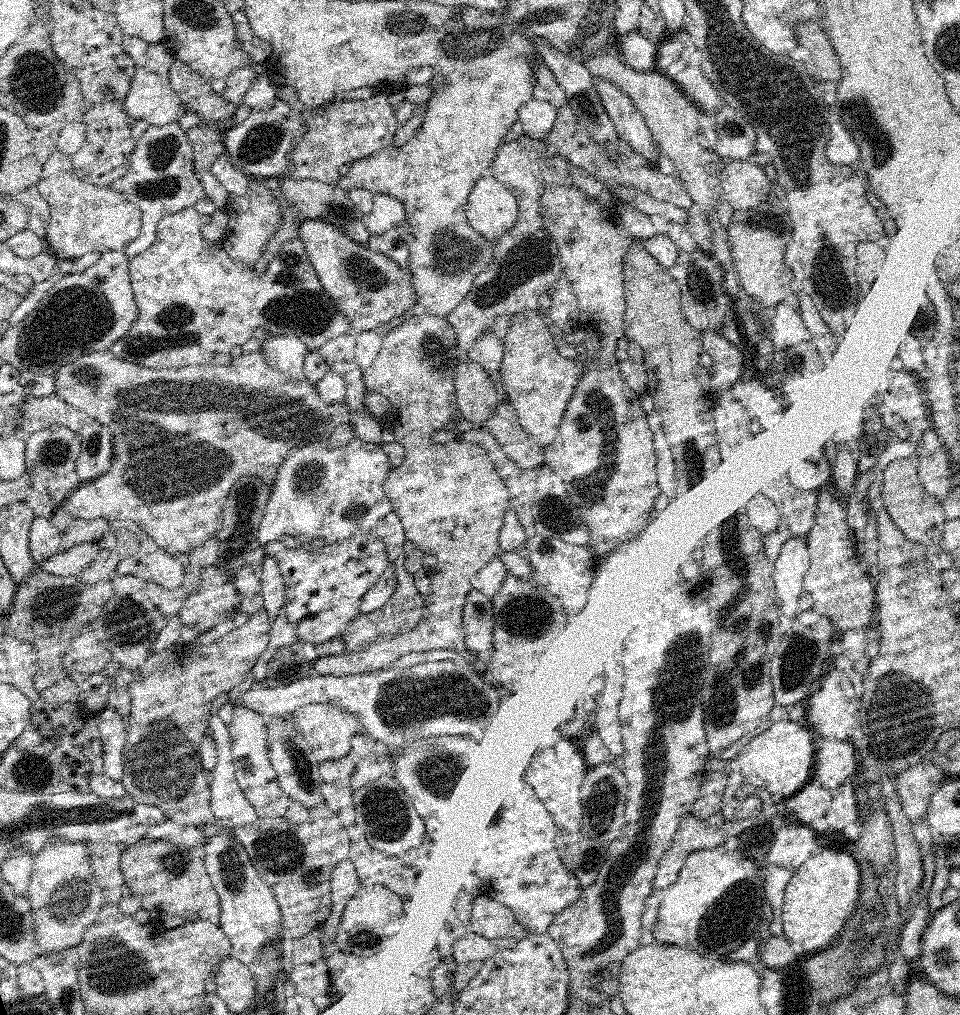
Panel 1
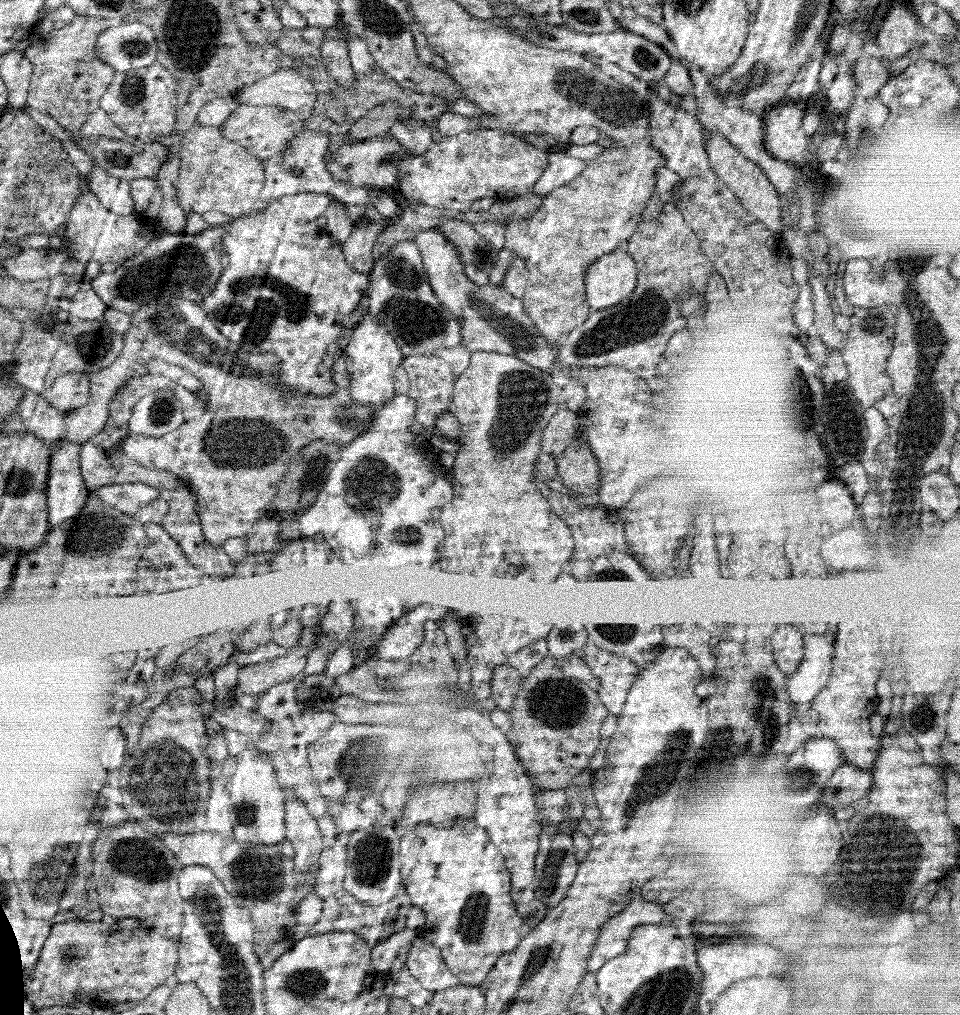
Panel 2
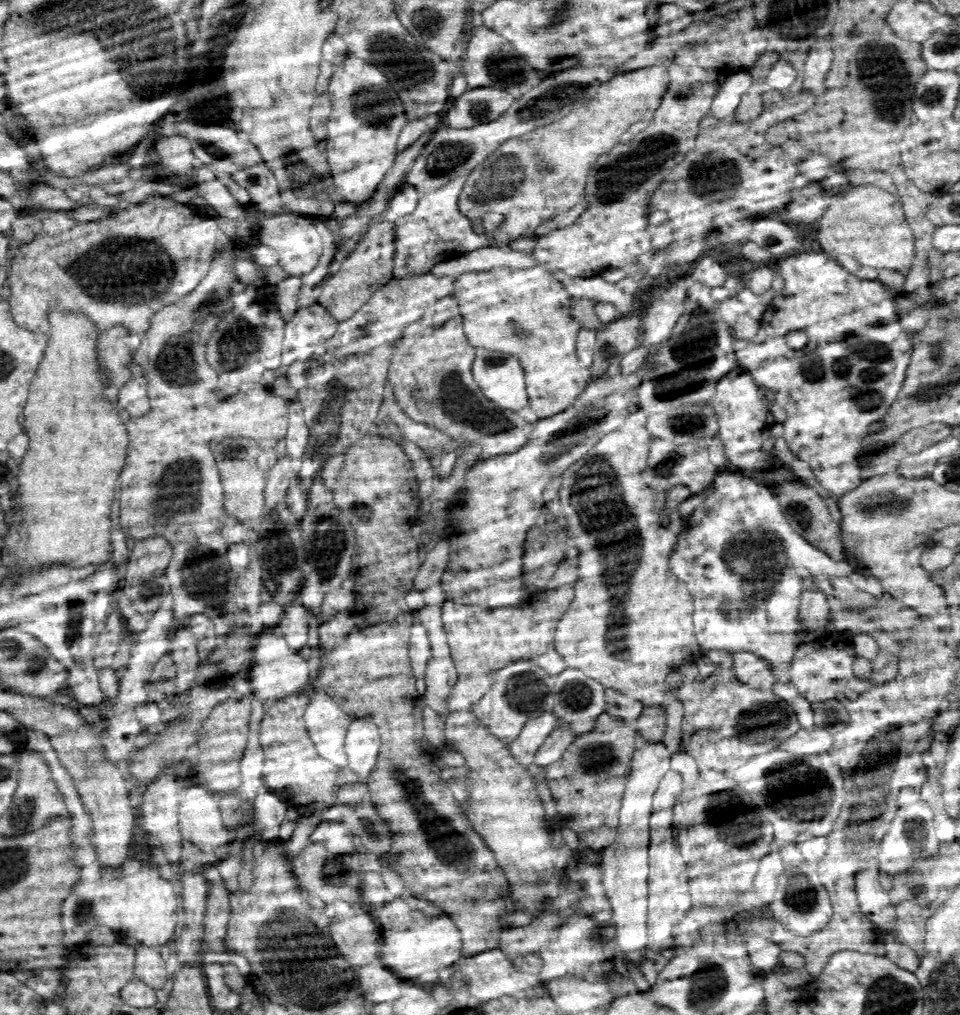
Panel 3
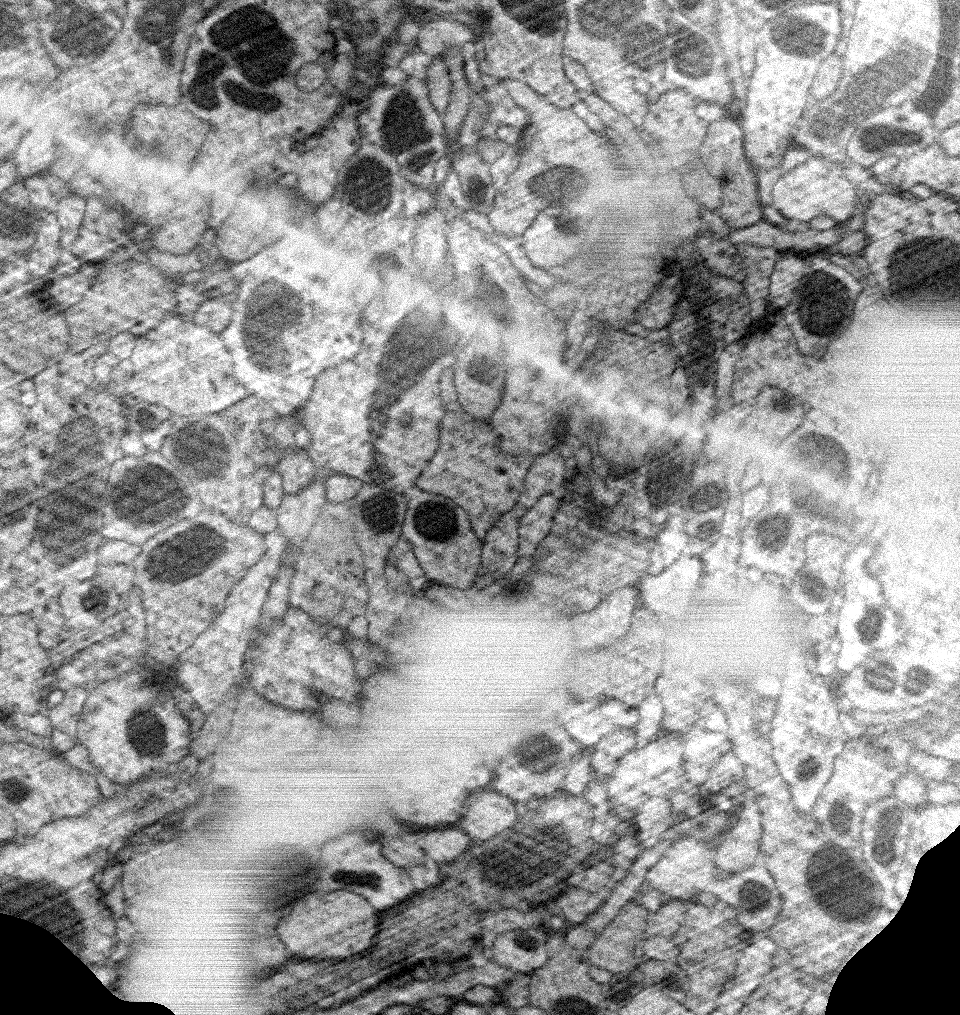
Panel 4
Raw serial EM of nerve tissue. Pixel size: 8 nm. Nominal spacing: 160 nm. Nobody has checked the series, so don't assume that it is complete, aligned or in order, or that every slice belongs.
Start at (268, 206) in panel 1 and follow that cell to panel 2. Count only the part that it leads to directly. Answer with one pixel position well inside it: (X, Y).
(358, 251)

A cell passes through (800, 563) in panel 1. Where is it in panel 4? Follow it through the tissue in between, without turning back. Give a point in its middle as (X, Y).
(610, 621)

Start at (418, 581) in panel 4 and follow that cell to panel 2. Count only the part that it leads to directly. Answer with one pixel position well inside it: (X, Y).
(616, 673)

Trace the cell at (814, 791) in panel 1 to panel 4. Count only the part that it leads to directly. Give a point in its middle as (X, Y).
(405, 852)

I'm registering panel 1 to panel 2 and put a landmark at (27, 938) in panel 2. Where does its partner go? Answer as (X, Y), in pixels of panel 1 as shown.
(68, 961)

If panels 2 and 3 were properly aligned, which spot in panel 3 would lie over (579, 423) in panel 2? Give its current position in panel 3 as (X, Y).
(544, 512)

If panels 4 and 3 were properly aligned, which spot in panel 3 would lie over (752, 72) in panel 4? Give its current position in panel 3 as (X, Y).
(388, 159)

